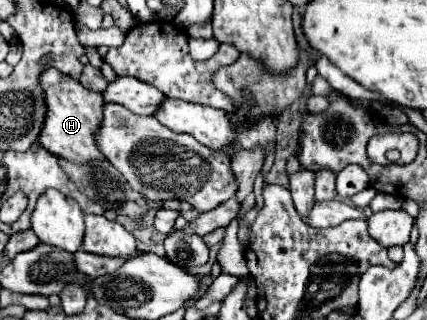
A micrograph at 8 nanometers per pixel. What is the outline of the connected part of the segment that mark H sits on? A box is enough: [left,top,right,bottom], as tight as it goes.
[39,67,103,163]

